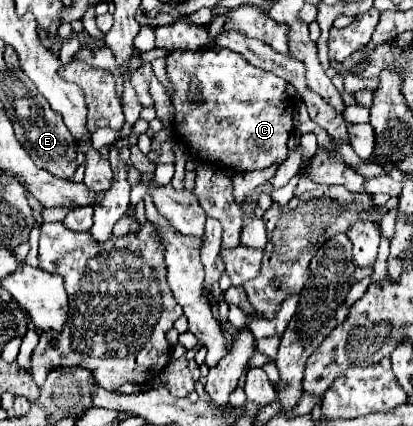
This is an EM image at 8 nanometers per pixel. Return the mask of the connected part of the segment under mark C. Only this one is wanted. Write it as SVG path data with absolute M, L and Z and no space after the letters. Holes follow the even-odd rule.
M207 48L207 50L177 50L167 56L167 76L173 84L171 104L175 106L175 132L177 138L187 146L189 156L195 162L219 164L223 168L231 168L235 172L251 172L263 170L275 164L283 164L287 160L287 140L293 132L293 116L283 116L289 100L285 94L286 81L272 72L261 70L237 52L225 48ZM191 78L197 78L201 84L201 98L197 102L187 98L187 90L191 86Z

